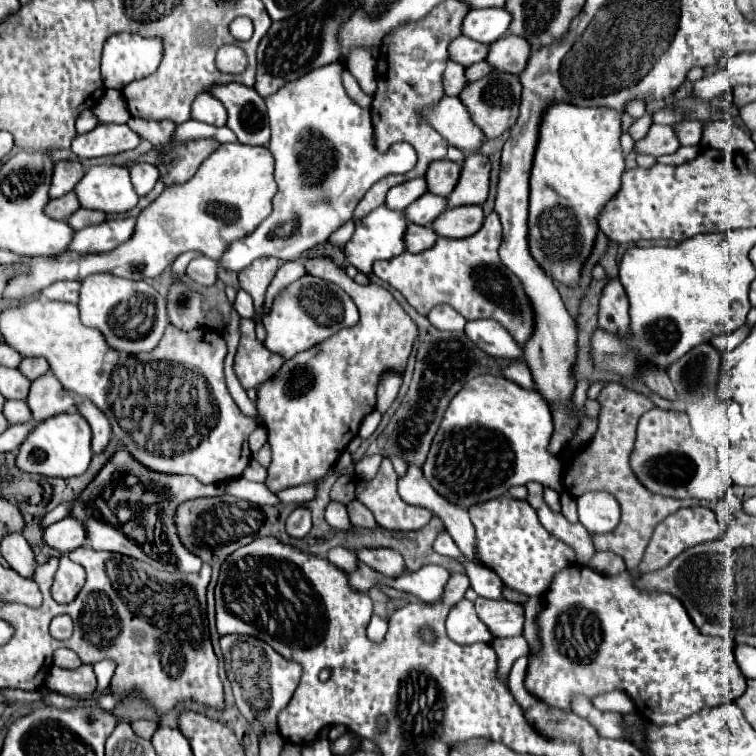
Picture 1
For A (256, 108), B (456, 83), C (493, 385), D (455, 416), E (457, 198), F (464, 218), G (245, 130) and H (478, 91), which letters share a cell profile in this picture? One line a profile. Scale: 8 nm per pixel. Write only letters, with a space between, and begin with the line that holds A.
A G
B
C D
E
F
H

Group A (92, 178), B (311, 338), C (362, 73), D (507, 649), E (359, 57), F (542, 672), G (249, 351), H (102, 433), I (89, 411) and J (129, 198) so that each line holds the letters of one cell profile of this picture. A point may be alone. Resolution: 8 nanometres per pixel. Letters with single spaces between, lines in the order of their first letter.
A J
B
C E
D
F
G
H I

